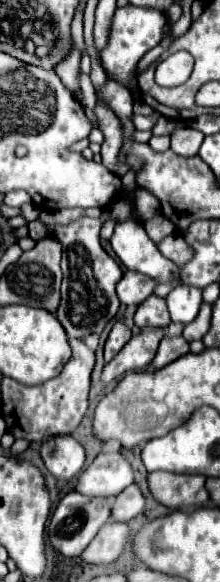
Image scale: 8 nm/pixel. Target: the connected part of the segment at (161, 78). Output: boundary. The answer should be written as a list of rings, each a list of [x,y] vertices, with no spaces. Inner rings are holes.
[[[179,51],[160,62],[155,81],[160,86],[174,87],[185,83],[191,75],[194,58],[187,51]]]

